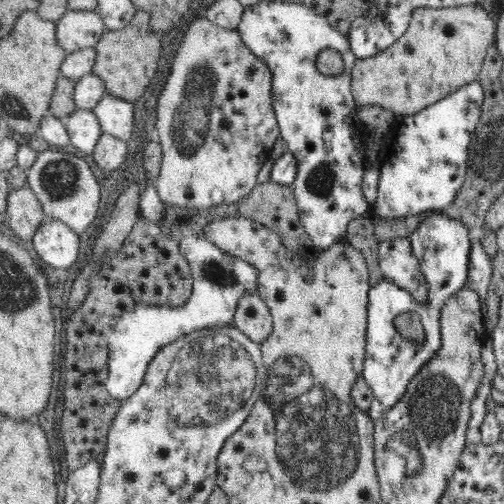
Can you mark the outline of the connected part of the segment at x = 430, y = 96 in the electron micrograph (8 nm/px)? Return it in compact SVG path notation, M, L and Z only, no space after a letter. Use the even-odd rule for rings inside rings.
M480 4L469 6L463 5L462 7L451 7L446 9L418 8L418 10L414 10L413 18L409 23L409 27L406 32L398 38L392 46L388 46L386 50L383 50L376 56L365 59L357 59L355 61L351 78L353 99L360 107L363 107L364 105L378 105L392 111L397 117L404 115L410 116L411 114L417 113L419 110L433 105L435 102L442 100L442 98L446 95L452 94L454 91L459 90L462 86L471 84L473 81L477 80L477 77L481 72L481 66L483 65L484 58L486 58L488 48L489 46L492 46L492 44L495 44L496 23L497 22L492 20L492 15L488 14L486 10L483 10Z

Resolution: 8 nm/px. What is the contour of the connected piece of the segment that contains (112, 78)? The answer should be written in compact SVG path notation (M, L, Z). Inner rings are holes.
M137 10L128 26L120 30L105 29L100 42L94 48L96 62L92 70L103 81L106 93L133 103L144 94L151 79L158 74L161 38L159 33L150 28L150 20L150 13Z

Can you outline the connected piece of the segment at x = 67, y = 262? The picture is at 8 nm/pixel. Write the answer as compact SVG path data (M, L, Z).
M46 218L34 235L34 249L52 268L68 268L78 260L79 234L62 221Z

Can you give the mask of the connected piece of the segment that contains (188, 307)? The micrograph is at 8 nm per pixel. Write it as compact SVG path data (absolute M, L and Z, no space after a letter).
M176 233L176 240L178 240L178 248L182 249L183 256L186 256L188 265L190 265L191 277L193 280L190 298L180 308L166 308L154 303L154 306L148 306L147 303L139 304L133 308L127 309L121 318L117 320L115 328L107 342L108 344L108 358L107 358L107 378L106 390L119 401L124 401L130 398L138 387L144 382L144 376L150 360L160 352L162 346L178 340L180 336L190 334L196 330L210 328L212 326L226 326L226 324L233 324L234 314L238 302L243 295L249 291L257 291L257 276L258 271L254 265L243 261L241 258L235 257L230 253L224 252L214 243L210 242L204 236L197 236L194 234Z

